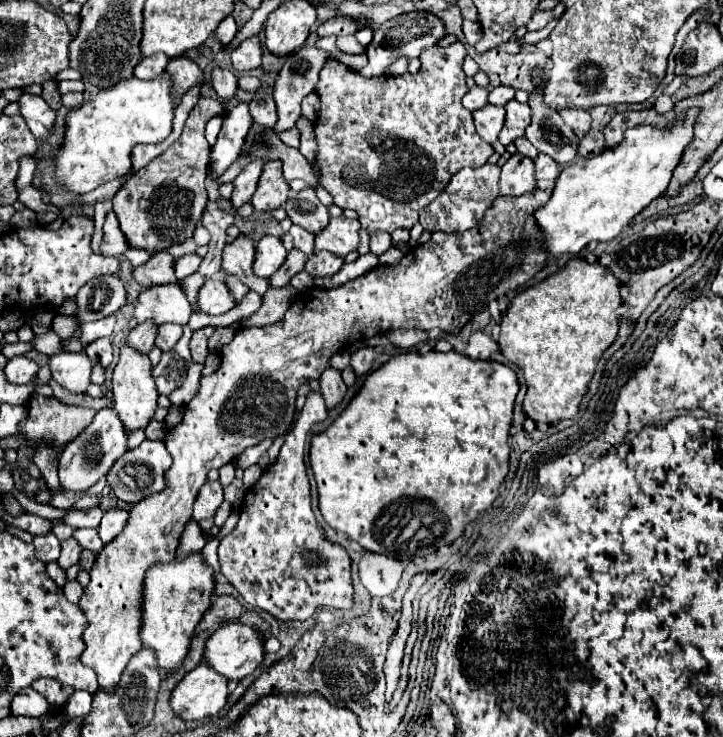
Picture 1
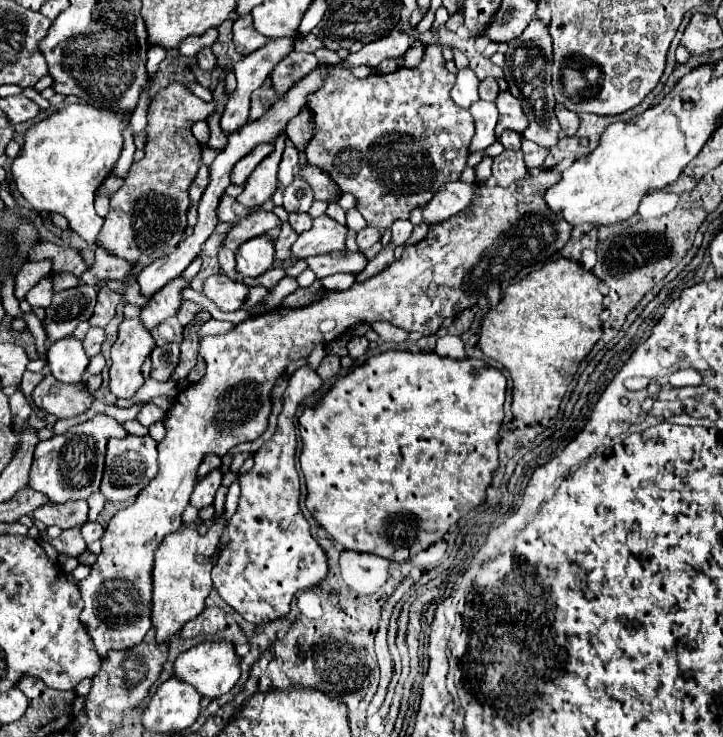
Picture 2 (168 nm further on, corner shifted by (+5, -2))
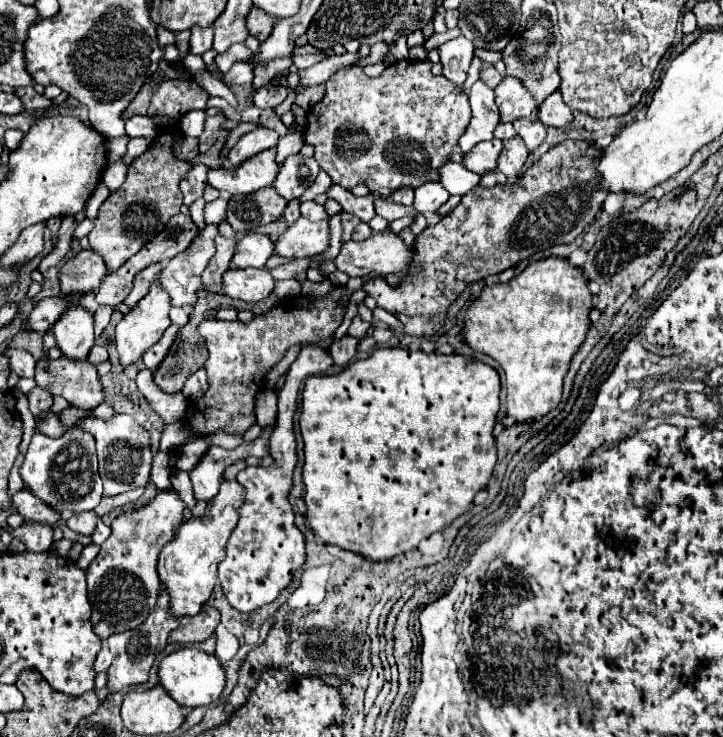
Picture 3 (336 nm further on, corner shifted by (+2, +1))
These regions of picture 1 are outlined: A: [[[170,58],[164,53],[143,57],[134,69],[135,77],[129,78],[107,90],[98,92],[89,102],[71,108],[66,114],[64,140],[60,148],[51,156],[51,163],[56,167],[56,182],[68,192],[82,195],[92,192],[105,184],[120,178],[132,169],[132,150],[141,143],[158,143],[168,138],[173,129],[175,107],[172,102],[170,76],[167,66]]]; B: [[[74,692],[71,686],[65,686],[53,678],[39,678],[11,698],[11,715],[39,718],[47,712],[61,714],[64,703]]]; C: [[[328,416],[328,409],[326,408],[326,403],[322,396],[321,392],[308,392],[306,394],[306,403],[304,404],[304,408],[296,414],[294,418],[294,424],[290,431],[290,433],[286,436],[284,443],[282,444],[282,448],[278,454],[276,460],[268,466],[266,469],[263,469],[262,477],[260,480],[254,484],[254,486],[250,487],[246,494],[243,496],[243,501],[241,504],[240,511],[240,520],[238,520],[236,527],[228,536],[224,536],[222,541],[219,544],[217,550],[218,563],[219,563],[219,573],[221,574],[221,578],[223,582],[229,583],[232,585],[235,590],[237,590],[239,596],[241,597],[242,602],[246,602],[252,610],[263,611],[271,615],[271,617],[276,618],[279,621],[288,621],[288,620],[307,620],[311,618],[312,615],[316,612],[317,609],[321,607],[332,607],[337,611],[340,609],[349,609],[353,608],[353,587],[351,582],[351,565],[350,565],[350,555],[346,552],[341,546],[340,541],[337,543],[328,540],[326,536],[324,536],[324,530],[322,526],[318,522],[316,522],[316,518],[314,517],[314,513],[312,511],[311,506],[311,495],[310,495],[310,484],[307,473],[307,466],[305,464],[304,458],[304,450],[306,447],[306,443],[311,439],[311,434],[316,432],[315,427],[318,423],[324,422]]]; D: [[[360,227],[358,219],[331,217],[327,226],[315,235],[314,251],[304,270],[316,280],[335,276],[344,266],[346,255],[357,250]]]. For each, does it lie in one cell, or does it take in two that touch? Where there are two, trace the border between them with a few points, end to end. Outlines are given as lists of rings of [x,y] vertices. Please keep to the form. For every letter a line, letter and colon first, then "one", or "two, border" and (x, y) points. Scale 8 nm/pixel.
A: two, border (166, 73), (153, 80), (143, 80), (135, 77)
B: two, border (30, 686), (47, 702), (49, 711)
C: one
D: two, border (313, 253), (327, 250), (343, 258)

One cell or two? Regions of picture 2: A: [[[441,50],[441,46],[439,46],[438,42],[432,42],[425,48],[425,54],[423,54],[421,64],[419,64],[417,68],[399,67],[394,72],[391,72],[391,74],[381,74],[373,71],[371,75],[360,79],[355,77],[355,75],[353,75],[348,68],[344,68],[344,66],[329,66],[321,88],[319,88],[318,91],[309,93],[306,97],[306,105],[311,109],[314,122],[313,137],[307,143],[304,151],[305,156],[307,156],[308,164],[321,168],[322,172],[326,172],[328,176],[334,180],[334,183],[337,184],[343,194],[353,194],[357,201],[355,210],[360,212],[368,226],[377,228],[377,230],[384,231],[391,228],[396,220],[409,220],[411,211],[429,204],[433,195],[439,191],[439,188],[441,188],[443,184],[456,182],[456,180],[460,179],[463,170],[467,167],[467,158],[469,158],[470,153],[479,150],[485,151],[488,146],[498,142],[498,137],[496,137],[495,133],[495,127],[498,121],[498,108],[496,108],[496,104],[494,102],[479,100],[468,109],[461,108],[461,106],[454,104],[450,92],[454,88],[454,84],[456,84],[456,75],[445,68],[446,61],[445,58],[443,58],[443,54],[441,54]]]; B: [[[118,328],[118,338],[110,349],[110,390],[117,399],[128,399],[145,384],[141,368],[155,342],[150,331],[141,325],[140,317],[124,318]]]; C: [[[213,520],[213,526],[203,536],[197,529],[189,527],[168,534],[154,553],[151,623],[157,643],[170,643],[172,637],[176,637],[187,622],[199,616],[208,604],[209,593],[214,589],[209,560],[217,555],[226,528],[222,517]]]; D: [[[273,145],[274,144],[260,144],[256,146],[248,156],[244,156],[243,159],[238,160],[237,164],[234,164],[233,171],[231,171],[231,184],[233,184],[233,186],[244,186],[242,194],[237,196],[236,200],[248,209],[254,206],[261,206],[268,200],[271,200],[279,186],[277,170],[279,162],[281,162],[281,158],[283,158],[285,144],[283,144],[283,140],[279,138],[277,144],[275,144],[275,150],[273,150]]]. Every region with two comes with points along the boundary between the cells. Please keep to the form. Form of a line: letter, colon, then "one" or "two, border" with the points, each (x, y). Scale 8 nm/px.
A: two, border (468, 108), (473, 118), (474, 127), (473, 135), (469, 140), (470, 152)
B: one
C: one
D: two, border (273, 150), (249, 174), (244, 181), (244, 185)

